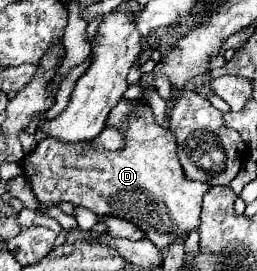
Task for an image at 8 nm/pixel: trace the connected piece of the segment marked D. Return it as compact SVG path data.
M121 99L111 109L107 125L119 127L125 135L123 151L99 151L91 149L89 141L83 143L59 143L55 139L43 139L35 151L25 155L21 167L27 181L43 205L57 205L61 201L85 207L95 215L115 215L135 223L149 241L165 249L179 239L185 239L189 231L199 227L201 197L211 189L209 183L189 181L177 159L177 143L169 129L155 123L149 105Z

